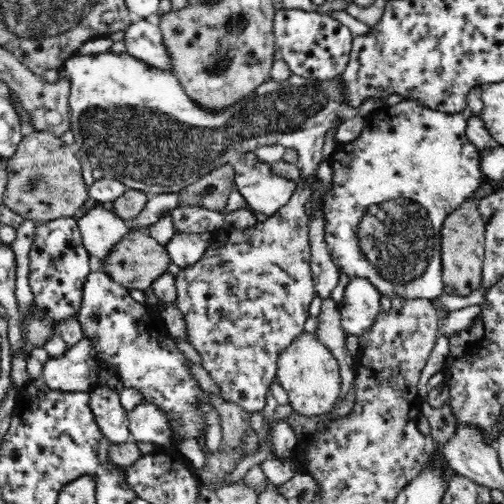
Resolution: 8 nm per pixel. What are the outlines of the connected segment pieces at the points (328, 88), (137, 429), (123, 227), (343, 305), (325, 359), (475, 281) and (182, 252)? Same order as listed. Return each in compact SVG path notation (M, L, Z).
M126 51L120 54L108 52L90 56L77 52L68 61L64 62L64 66L59 68L59 72L60 76L67 78L71 84L68 105L70 105L70 130L73 132L75 139L74 147L86 154L93 167L102 168L104 177L119 180L128 189L138 189L150 196L160 193L178 193L180 190L190 186L193 182L196 182L196 180L200 180L200 178L212 172L212 170L228 163L234 165L240 154L253 153L258 146L262 145L278 144L296 150L298 154L296 165L301 170L301 176L298 179L304 180L304 178L310 178L310 176L316 175L316 170L318 170L318 165L320 164L320 160L322 160L322 146L324 146L326 132L332 128L338 119L338 106L345 103L343 101L343 88L341 88L341 79L339 77L318 82L317 80L310 80L309 78L292 74L286 80L278 81L272 79L260 84L249 96L246 96L240 102L236 102L236 104L232 104L228 110L210 112L209 110L204 110L199 103L194 102L187 95L187 92L182 88L180 81L174 73L145 64L142 60L131 56L130 53L126 53Z
M145 401L131 412L127 412L127 417L132 439L138 444L154 443L165 446L174 444L168 419L158 407Z
M96 204L78 218L77 223L93 267L103 271L107 254L128 234L128 222L110 211L107 205Z
M351 279L340 303L341 326L346 335L362 337L380 313L381 295L370 281Z
M302 333L293 344L280 352L277 362L278 382L286 389L290 406L302 416L329 414L340 394L340 371L338 361L314 333Z
M468 199L444 220L440 232L440 252L443 263L444 291L447 295L466 297L482 287L485 260L484 219L478 211L476 200Z
M175 232L165 246L171 263L180 266L180 269L196 264L212 242L212 238L213 232L200 232L200 234Z

